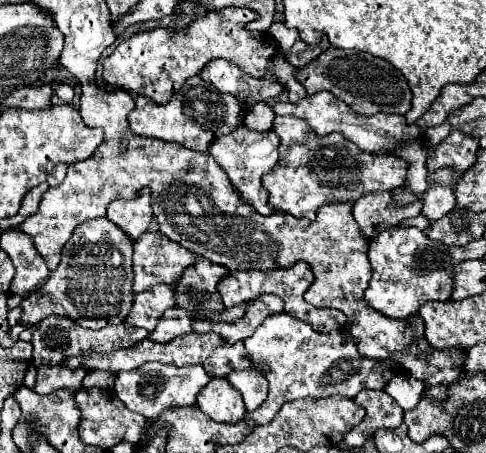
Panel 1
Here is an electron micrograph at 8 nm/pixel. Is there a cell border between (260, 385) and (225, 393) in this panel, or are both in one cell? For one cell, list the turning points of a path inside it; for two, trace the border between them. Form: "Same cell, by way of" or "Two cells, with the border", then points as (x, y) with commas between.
Two cells, with the border (227, 379), (228, 383), (242, 395), (247, 412)

